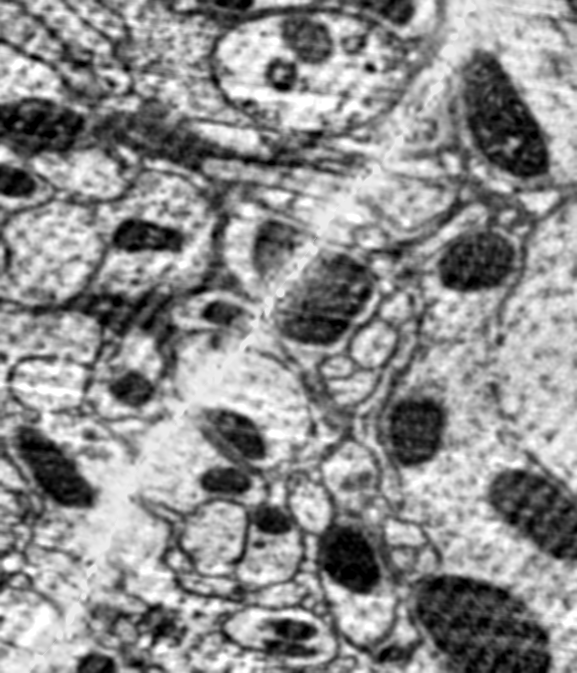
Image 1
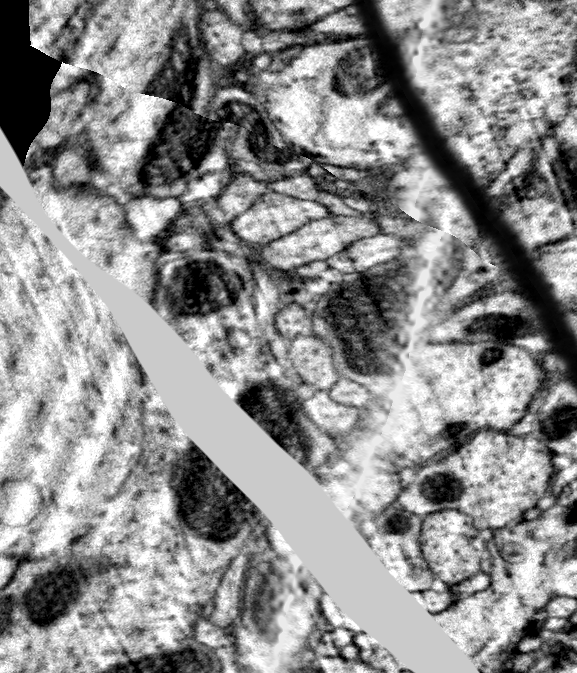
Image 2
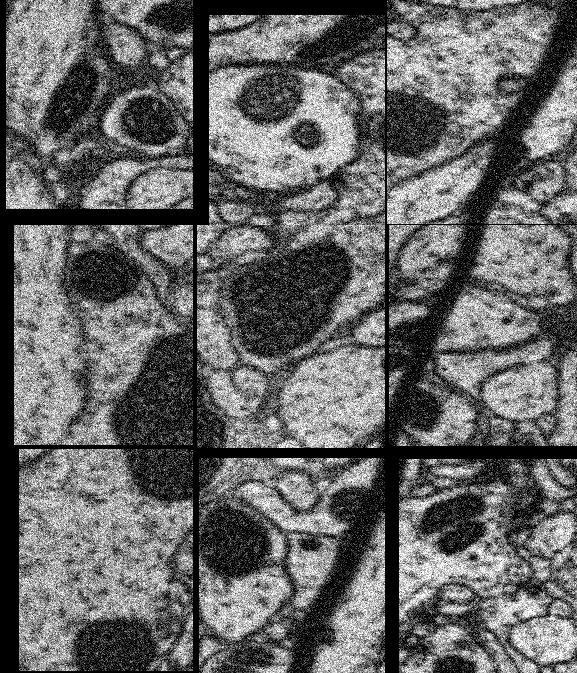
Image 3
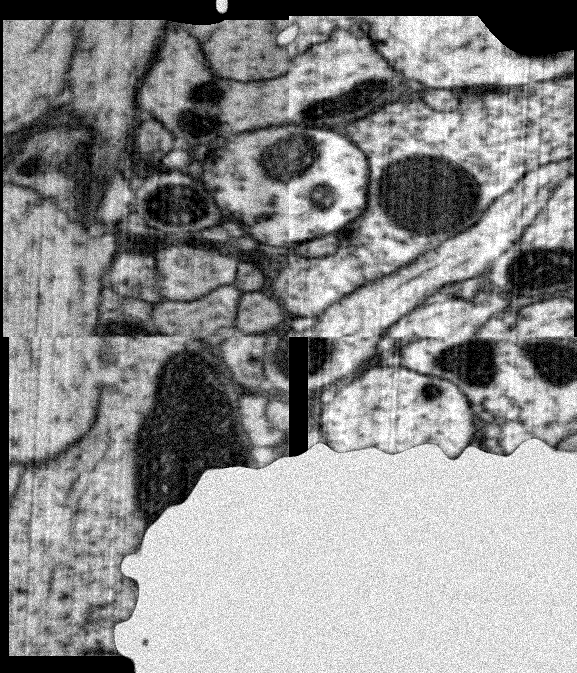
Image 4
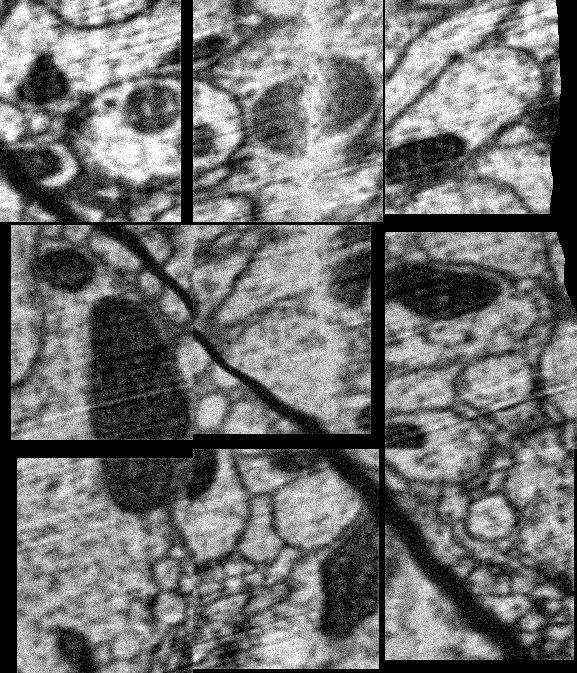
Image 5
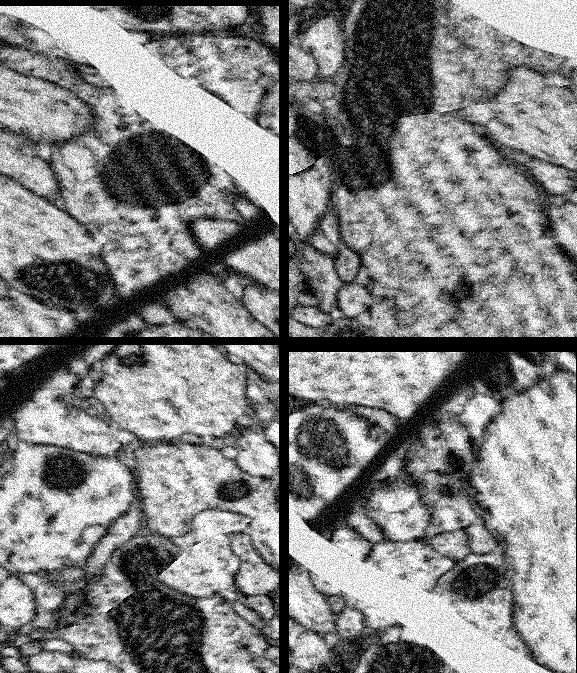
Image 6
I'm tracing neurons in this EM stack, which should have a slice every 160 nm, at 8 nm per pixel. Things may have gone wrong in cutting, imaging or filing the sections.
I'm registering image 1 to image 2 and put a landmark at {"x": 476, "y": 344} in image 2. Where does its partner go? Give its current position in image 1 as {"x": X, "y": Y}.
{"x": 228, "y": 327}

